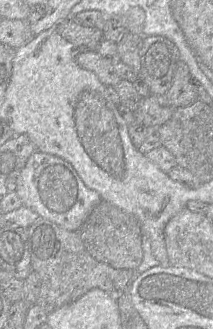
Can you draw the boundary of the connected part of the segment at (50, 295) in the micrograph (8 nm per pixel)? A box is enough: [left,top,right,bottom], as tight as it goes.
[28,218,135,313]

